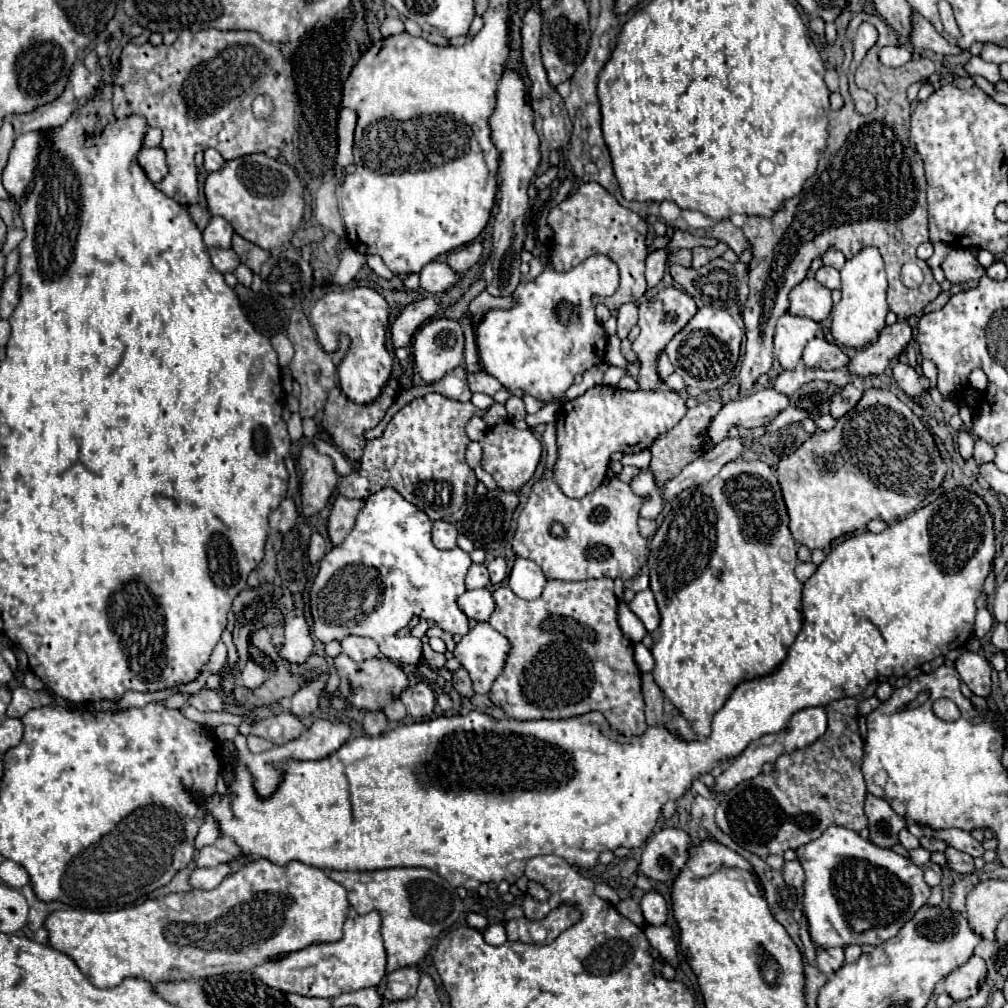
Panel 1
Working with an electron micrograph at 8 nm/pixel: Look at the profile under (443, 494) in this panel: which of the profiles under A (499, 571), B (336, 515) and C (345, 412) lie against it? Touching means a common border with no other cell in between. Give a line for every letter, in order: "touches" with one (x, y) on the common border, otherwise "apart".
A: apart
B: touches (349, 498)
C: touches (362, 453)

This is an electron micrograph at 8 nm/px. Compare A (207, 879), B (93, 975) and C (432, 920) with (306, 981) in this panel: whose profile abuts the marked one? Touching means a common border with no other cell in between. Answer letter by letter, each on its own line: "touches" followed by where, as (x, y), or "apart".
A: apart
B: touches (303, 948)
C: touches (380, 934)

